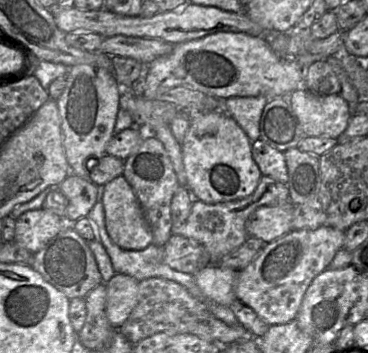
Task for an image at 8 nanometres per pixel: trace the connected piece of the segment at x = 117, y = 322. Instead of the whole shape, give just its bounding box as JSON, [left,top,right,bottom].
[105,274,139,329]

